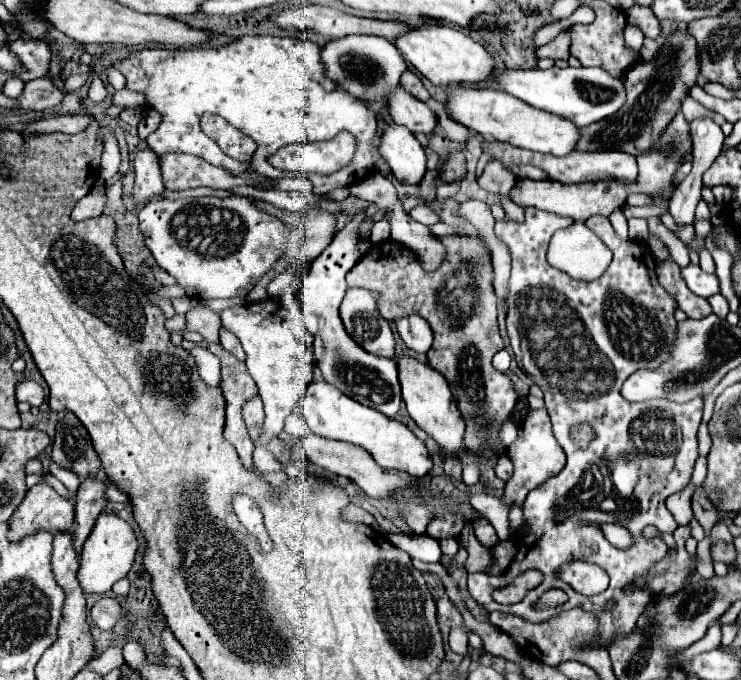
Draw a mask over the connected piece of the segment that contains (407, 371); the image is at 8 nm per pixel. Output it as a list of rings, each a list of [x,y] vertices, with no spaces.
[[[404,355],[402,359],[396,359],[398,363],[398,379],[402,385],[402,397],[406,403],[406,409],[410,413],[410,417],[416,421],[416,425],[420,429],[424,429],[446,453],[450,455],[458,455],[464,449],[464,421],[458,413],[456,401],[452,399],[452,391],[448,387],[448,381],[444,379],[444,375],[440,375],[436,369],[428,367],[428,363],[420,363],[418,359],[412,359],[408,355]]]

